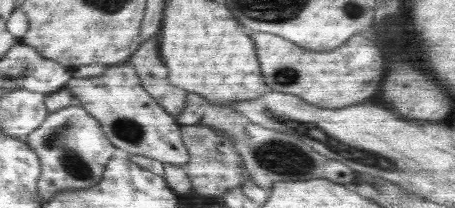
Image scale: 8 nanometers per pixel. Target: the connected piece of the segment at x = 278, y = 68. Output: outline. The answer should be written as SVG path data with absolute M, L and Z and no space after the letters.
M252 33L257 59L265 83L272 91L302 96L310 104L336 109L350 104L369 102L379 91L386 70L386 58L372 38L354 36L338 50L312 52L270 33Z

